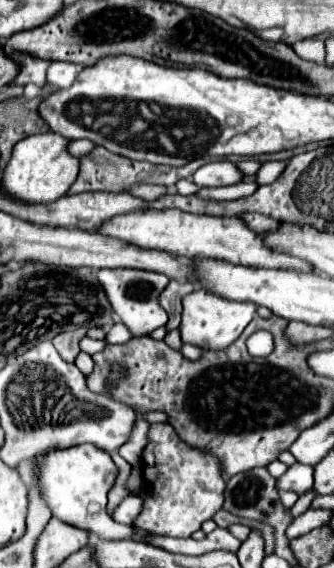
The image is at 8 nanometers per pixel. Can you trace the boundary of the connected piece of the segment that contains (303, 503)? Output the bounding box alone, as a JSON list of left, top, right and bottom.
[289,492,315,518]

